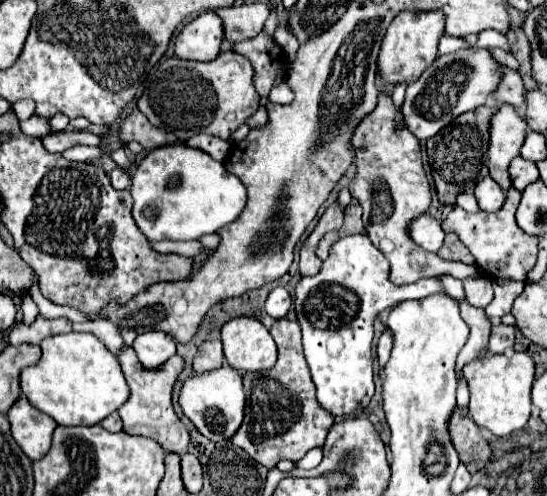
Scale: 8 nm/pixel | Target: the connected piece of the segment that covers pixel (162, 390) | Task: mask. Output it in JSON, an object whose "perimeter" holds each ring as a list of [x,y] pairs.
{"perimeter":[[[125,347],[123,353],[119,355],[119,363],[123,367],[127,385],[131,389],[129,399],[119,409],[119,415],[123,419],[123,431],[129,433],[129,435],[139,435],[139,437],[147,437],[147,439],[157,441],[165,449],[165,453],[183,453],[183,451],[187,451],[187,445],[189,445],[189,439],[191,439],[189,431],[179,421],[179,417],[175,415],[173,405],[171,405],[173,385],[175,385],[179,373],[185,367],[185,359],[181,355],[175,355],[165,363],[165,367],[155,369],[155,371],[151,371],[151,369],[147,371],[139,363],[135,351],[131,351],[131,349],[133,347]]]}

